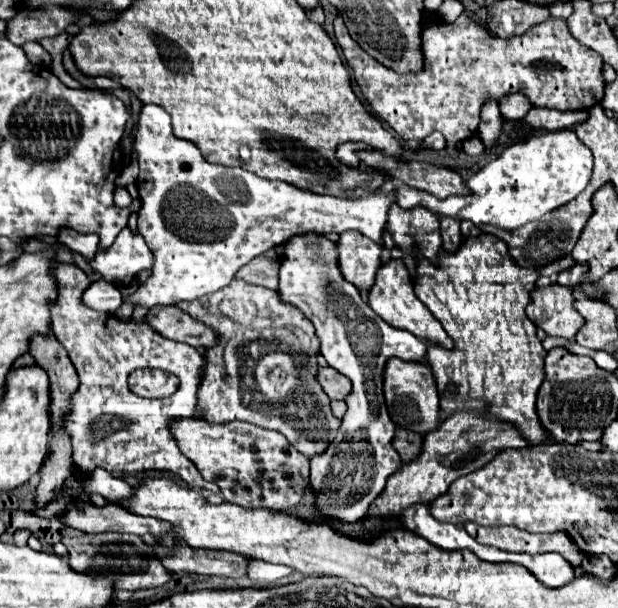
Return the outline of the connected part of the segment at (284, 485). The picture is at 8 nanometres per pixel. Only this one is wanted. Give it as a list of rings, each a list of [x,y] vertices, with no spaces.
[[[176,419],[170,423],[170,433],[180,451],[196,465],[204,479],[220,485],[228,503],[246,509],[292,509],[308,487],[308,457],[298,453],[294,445],[276,431],[242,421],[216,425],[204,419]]]

